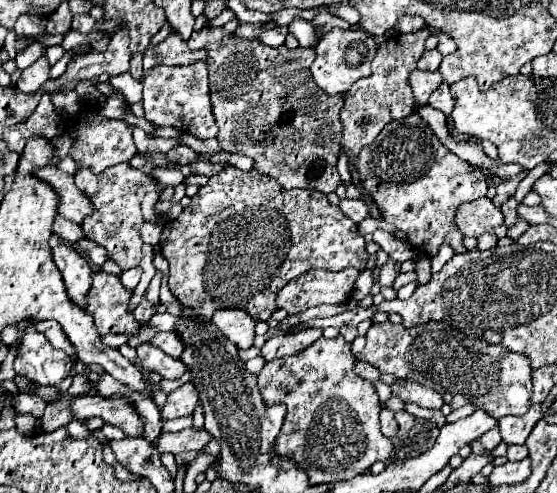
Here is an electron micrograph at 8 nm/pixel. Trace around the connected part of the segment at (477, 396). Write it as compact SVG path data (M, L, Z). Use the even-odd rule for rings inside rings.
M429 321L421 323L417 327L405 327L403 323L377 323L371 325L367 337L365 349L359 353L359 361L367 361L373 367L377 367L381 373L391 373L395 379L411 379L425 387L435 389L443 395L443 401L451 405L453 409L459 409L467 403L473 403L475 407L487 411L495 419L501 419L505 415L523 415L531 407L531 365L525 355L517 355L501 345L485 343L485 339L467 337L465 333L457 331L449 323L441 321Z

